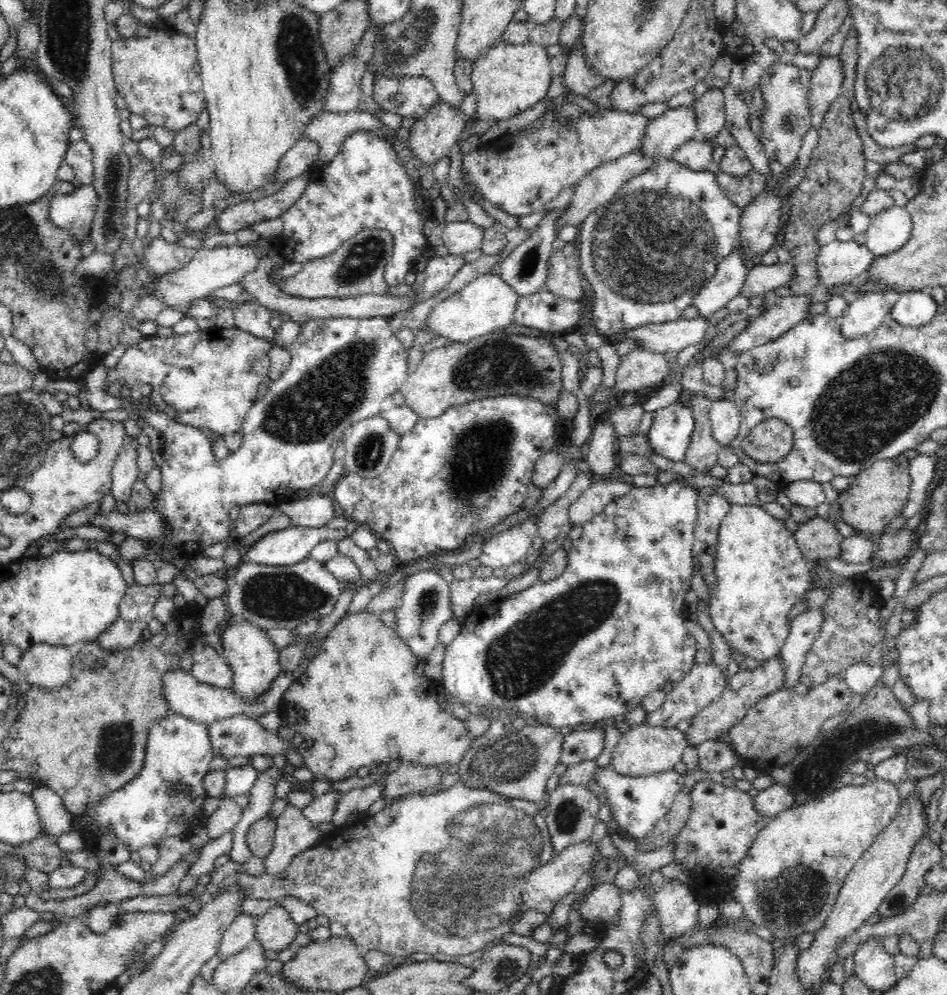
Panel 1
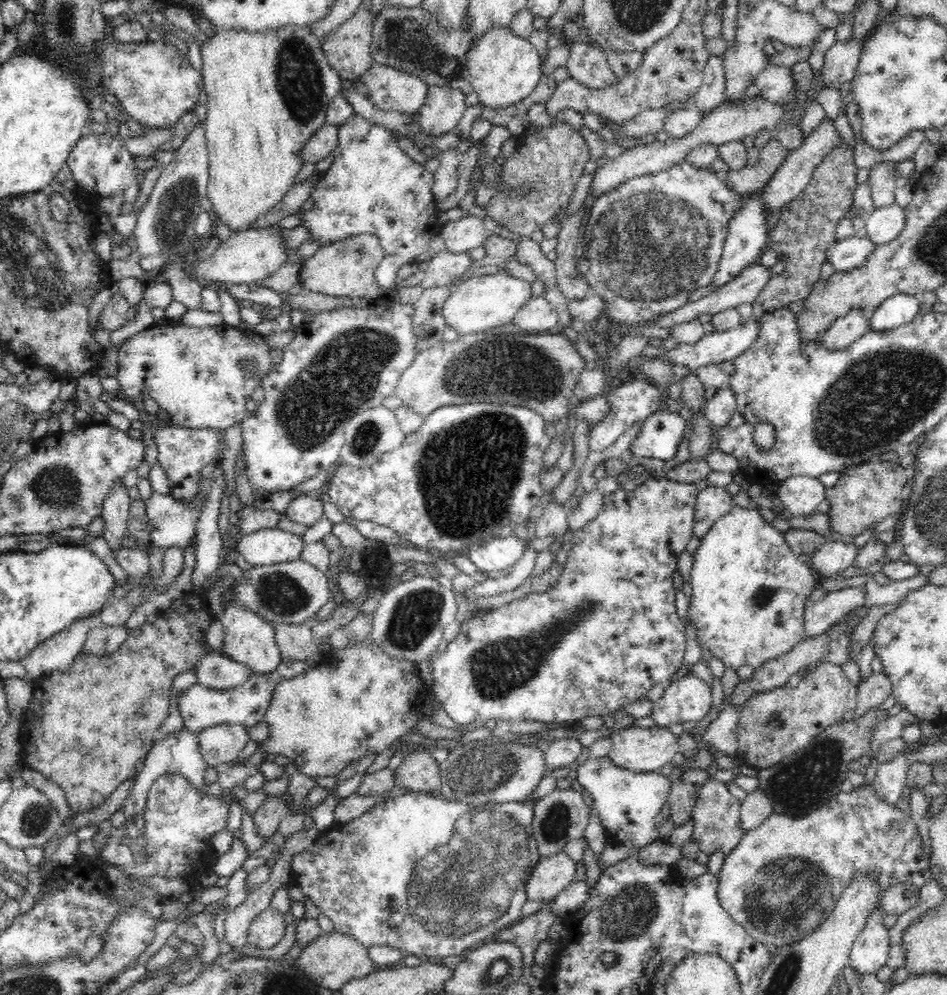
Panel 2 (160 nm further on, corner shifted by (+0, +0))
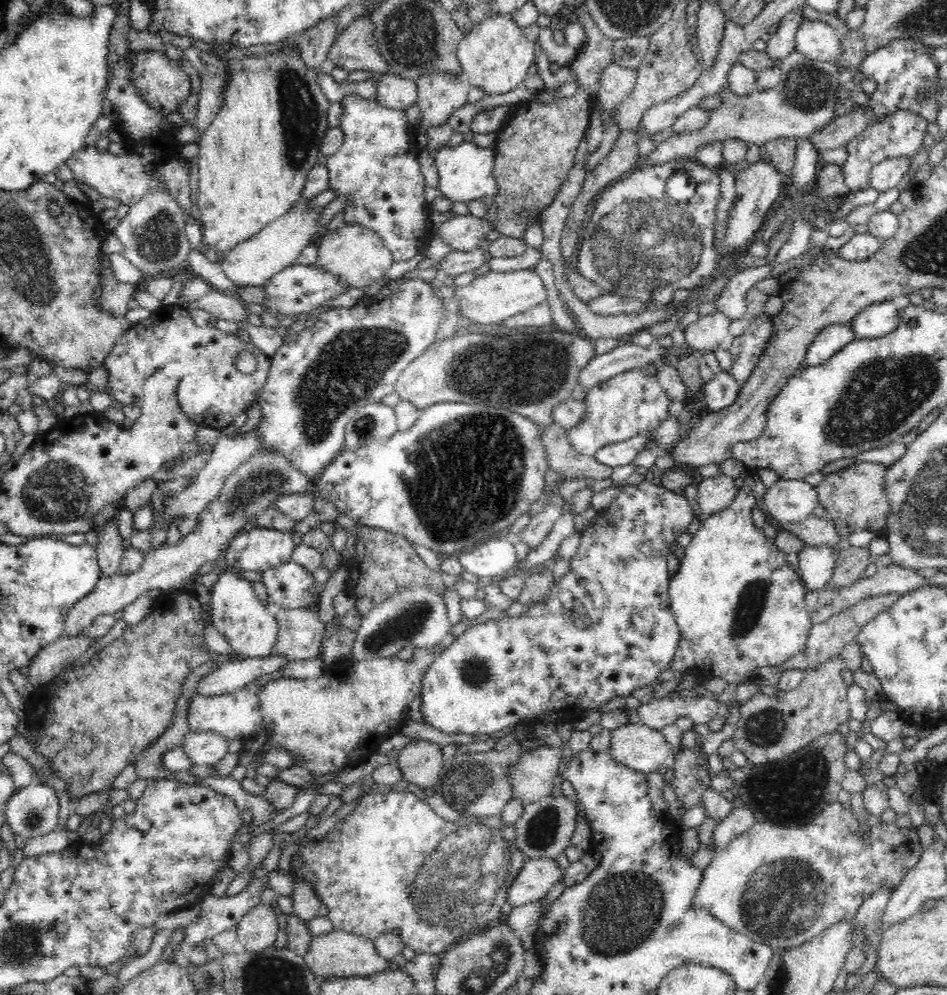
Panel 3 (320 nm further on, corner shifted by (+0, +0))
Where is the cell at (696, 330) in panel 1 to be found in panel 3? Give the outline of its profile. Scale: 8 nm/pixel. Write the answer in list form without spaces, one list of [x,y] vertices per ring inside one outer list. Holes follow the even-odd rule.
[[[720,311],[702,316],[684,329],[687,346],[704,353],[726,346],[730,340],[728,327],[731,322]]]

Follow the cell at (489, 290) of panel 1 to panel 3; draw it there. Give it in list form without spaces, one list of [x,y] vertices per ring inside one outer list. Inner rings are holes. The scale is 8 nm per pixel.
[[[528,268],[505,272],[489,271],[476,277],[469,285],[457,287],[455,294],[462,316],[476,324],[500,325],[511,316],[547,302],[548,289],[535,269]]]

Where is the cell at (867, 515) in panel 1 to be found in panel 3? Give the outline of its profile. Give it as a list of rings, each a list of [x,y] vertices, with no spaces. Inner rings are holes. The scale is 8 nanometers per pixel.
[[[857,462],[830,473],[815,486],[819,503],[826,510],[826,516],[835,522],[840,538],[859,530],[883,532],[889,513],[889,500],[885,495],[884,473],[887,465],[875,462]]]

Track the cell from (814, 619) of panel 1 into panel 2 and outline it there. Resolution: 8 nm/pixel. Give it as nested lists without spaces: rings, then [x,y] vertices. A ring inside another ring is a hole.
[[[842,588],[829,592],[818,602],[809,603],[805,609],[803,640],[822,636],[852,610],[862,607],[867,600],[866,589]]]

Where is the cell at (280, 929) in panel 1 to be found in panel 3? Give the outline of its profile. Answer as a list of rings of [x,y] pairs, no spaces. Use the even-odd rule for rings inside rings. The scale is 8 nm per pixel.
[[[262,902],[251,908],[236,925],[238,941],[250,952],[273,947],[279,930],[272,907]]]

